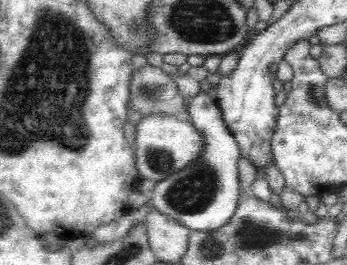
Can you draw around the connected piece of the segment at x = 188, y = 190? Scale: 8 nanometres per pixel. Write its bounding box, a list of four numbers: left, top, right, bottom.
[149,92,241,231]

